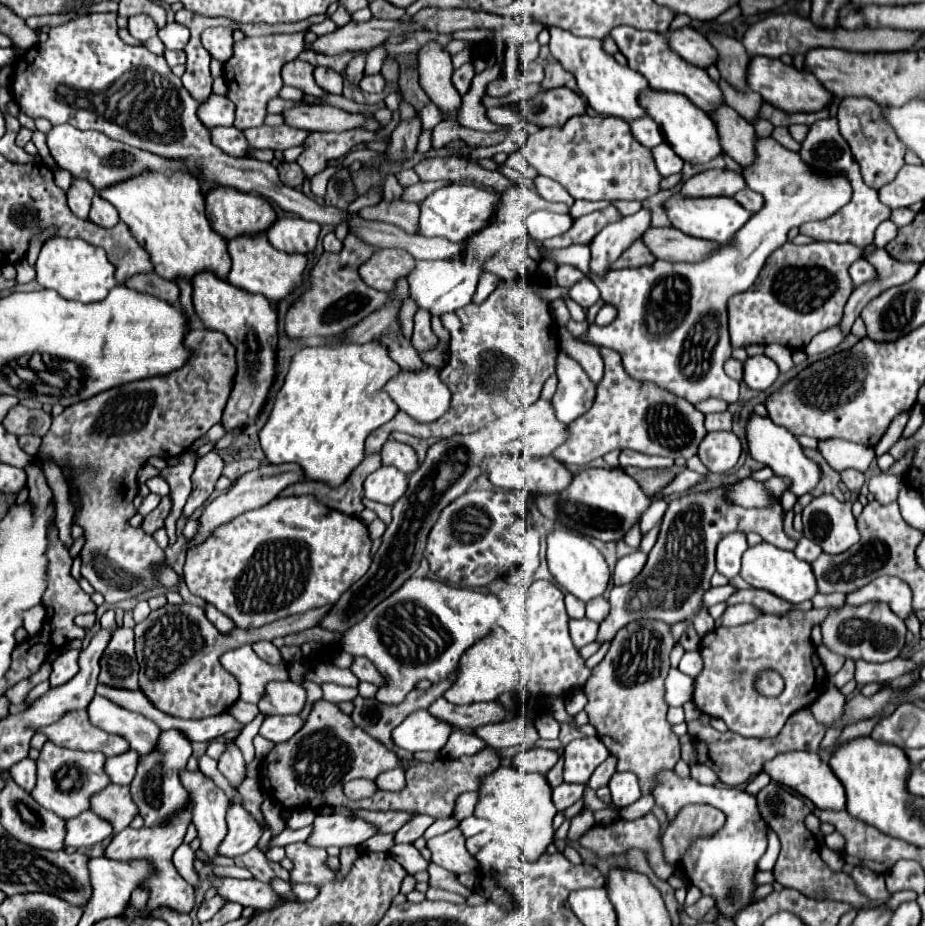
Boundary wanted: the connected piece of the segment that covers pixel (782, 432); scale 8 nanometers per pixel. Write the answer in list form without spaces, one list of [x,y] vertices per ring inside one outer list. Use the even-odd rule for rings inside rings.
[[[751,415],[751,421],[747,425],[747,439],[749,439],[749,453],[753,459],[761,461],[763,465],[771,467],[775,471],[777,477],[789,479],[789,491],[797,497],[813,491],[817,487],[817,483],[821,481],[821,467],[817,461],[813,461],[811,457],[807,457],[803,453],[803,447],[799,445],[797,437],[793,433],[789,433],[787,429],[775,425],[769,417],[761,417],[761,415]]]

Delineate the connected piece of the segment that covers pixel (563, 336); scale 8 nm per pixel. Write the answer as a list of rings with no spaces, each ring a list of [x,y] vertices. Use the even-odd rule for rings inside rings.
[[[559,329],[559,347],[583,367],[583,371],[595,385],[599,385],[599,381],[603,379],[603,359],[593,345],[579,341],[567,329]]]

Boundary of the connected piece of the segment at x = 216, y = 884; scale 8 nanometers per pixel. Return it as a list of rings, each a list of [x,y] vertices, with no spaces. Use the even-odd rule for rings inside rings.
[[[209,877],[213,889],[227,901],[247,905],[253,909],[273,909],[277,905],[277,893],[257,879],[235,879],[235,877]]]

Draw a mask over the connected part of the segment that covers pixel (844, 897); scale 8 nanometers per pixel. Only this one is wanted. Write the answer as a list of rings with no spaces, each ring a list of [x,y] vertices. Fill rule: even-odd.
[[[771,781],[767,787],[763,787],[757,793],[757,805],[763,821],[779,835],[781,839],[781,855],[775,863],[773,875],[775,881],[783,887],[791,887],[801,891],[807,897],[813,899],[833,899],[833,901],[845,901],[851,905],[865,905],[867,899],[855,889],[853,879],[847,873],[833,873],[819,857],[819,843],[815,835],[805,827],[805,817],[811,813],[809,805],[799,799],[795,793],[791,793],[787,787],[779,787],[779,783]]]

